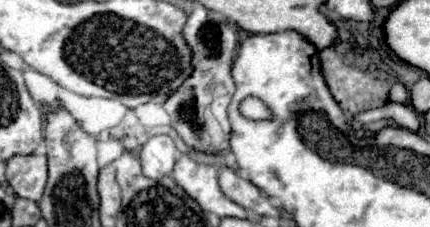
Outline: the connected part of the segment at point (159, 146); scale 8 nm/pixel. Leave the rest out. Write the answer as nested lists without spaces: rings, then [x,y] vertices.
[[[153,136],[141,148],[141,166],[145,176],[169,176],[177,162],[177,146],[169,136]]]

